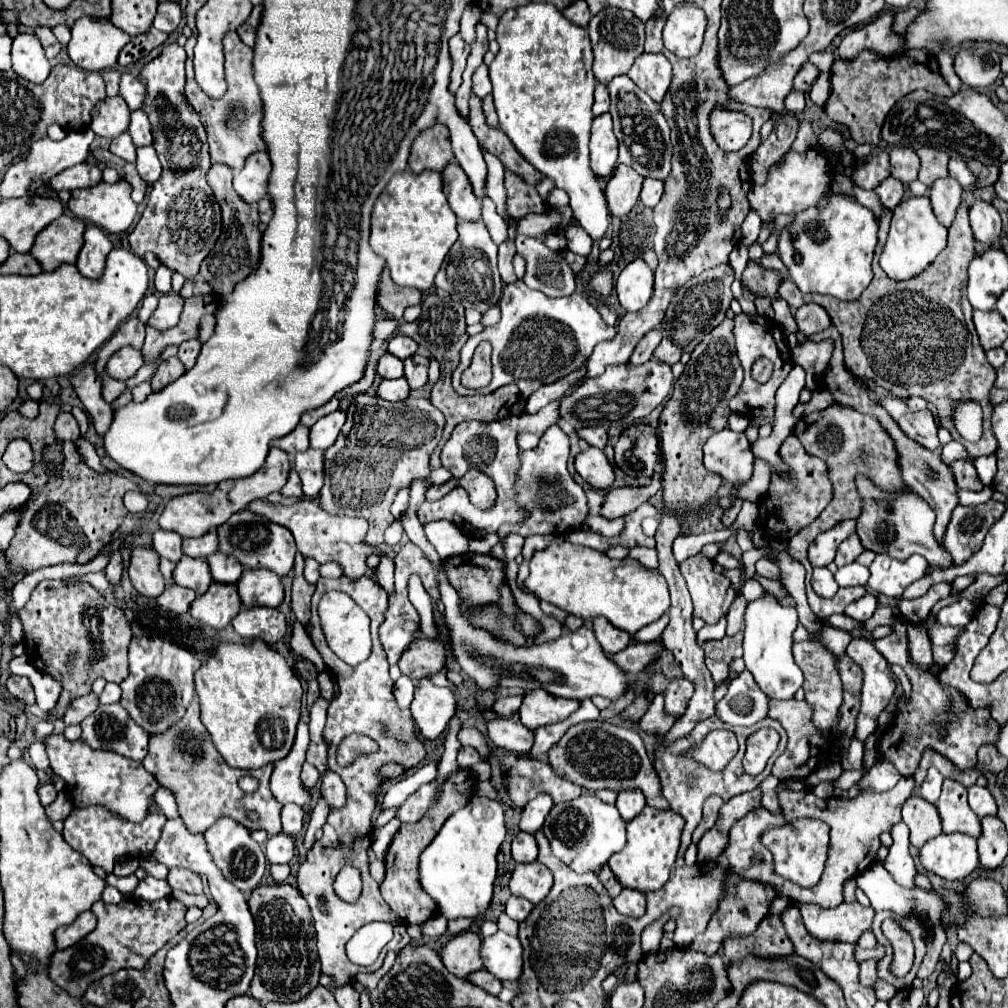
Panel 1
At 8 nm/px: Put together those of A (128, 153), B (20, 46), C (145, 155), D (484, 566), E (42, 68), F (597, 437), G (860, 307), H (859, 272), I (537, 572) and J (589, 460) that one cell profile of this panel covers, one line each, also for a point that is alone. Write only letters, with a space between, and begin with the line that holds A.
A
B E
C
D
F
G
H
I
J

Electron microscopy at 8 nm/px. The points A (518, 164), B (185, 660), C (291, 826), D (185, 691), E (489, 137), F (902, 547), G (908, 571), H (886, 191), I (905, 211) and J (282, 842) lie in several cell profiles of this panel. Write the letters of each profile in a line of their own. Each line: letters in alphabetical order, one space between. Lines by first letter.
A E
B D
C
F
G
H
I
J

